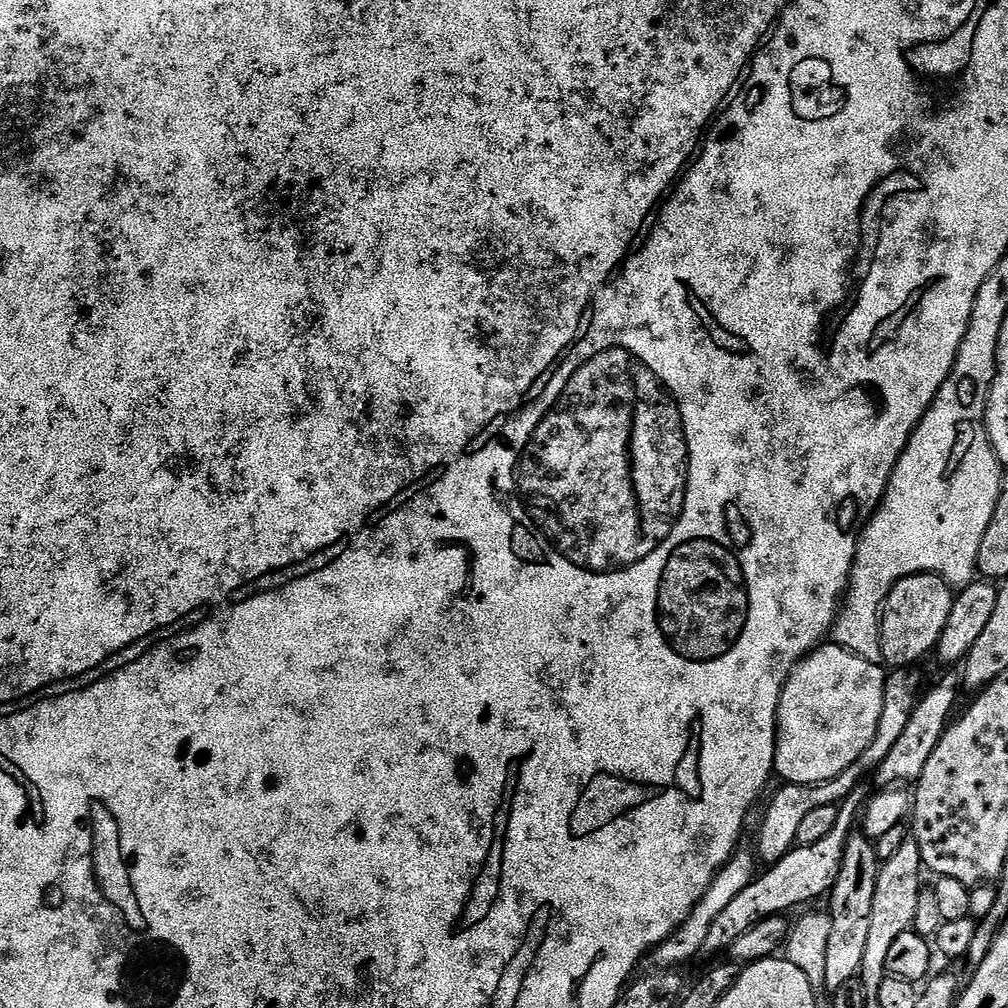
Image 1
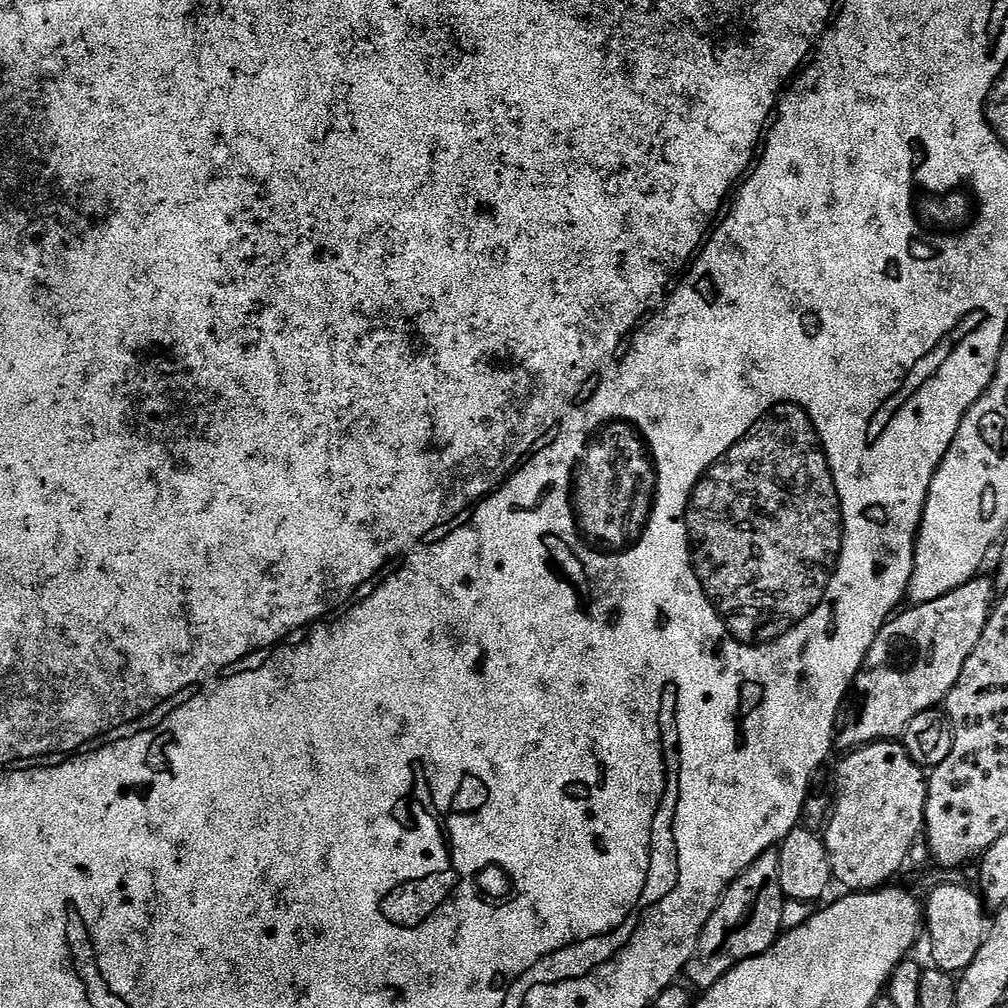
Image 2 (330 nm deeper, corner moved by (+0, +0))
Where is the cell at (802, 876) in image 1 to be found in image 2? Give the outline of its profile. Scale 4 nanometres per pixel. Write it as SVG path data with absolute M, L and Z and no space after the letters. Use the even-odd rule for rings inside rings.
M970 579L950 594L934 598L934 602L905 607L884 625L842 705L839 731L834 736L841 753L903 737L915 715L931 709L932 700L940 702L947 697L962 674L966 658L978 646L994 607L993 581L980 579Z

